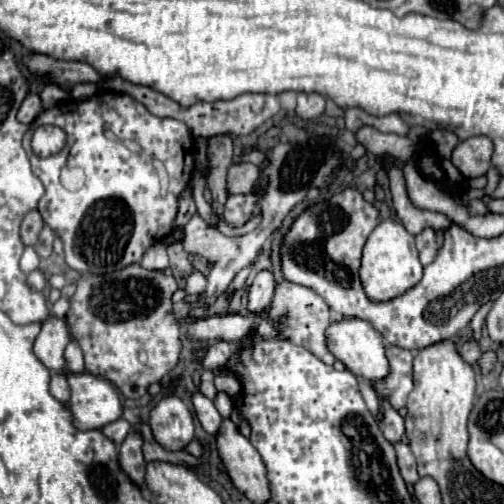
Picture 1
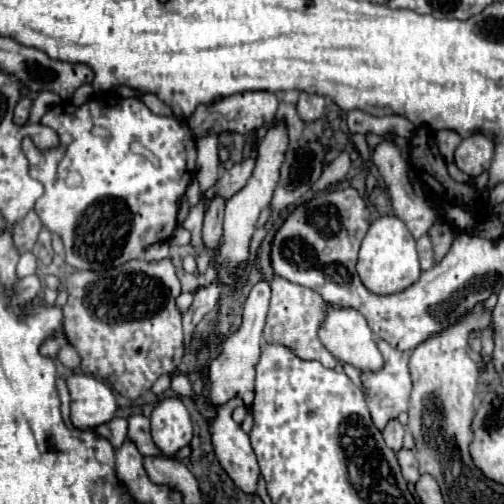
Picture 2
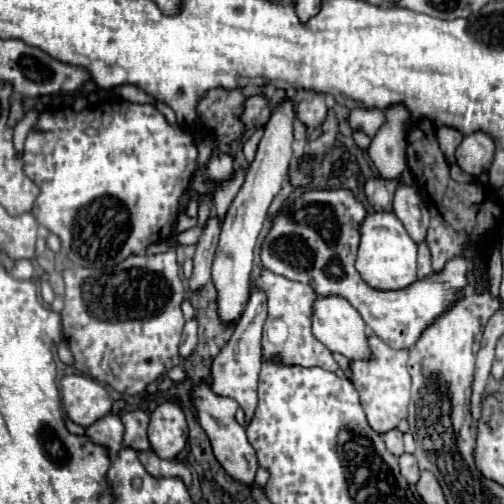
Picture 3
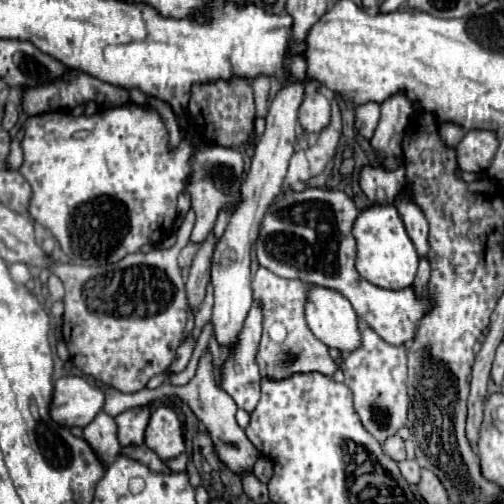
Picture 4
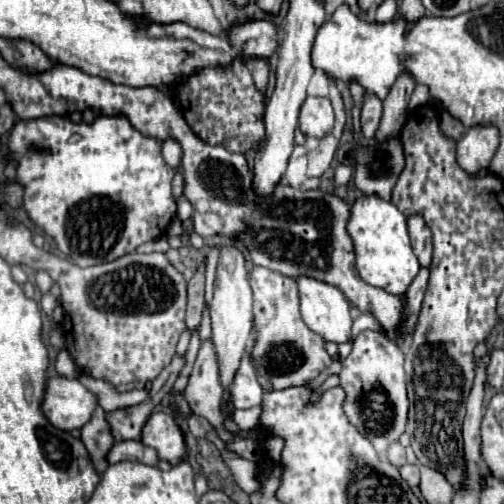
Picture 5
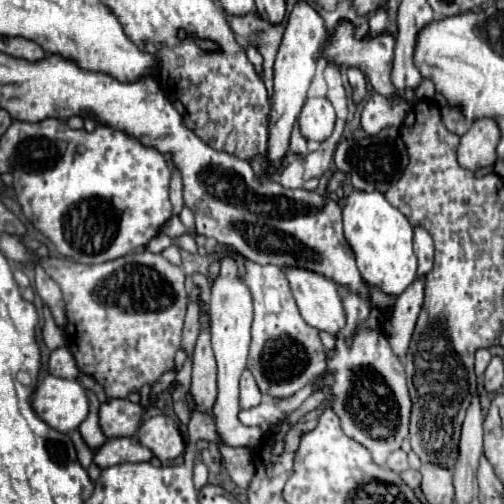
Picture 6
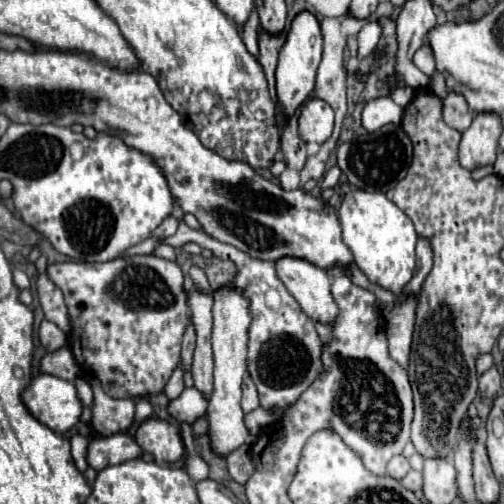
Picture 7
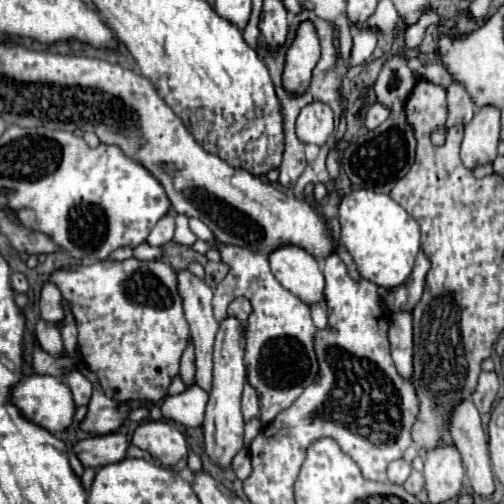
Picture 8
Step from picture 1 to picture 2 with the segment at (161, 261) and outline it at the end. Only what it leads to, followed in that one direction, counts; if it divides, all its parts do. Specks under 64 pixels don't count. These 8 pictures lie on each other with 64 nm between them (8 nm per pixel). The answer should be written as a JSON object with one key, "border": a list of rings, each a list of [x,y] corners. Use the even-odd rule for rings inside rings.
{"border":[[[168,242],[152,244],[152,246],[146,248],[146,254],[144,254],[146,260],[160,260],[160,258],[166,258],[166,256],[168,256]]]}

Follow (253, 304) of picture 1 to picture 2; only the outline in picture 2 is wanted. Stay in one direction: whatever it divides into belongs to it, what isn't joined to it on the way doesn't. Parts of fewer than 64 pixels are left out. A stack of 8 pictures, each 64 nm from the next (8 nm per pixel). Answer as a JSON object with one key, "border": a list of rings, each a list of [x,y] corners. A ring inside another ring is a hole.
{"border":[[[260,280],[252,290],[244,306],[242,324],[240,328],[222,344],[220,352],[210,360],[210,400],[216,406],[222,406],[231,398],[242,398],[246,406],[246,418],[242,422],[242,430],[250,432],[252,428],[252,402],[254,402],[254,374],[256,364],[260,360],[260,346],[262,346],[262,328],[268,314],[268,302],[270,302],[270,284],[266,280]]]}

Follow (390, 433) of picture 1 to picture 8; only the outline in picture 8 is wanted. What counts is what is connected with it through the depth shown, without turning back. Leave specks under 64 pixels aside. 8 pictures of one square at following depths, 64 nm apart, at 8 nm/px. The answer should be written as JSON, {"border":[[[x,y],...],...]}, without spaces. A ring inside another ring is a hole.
{"border":[[[396,460],[396,462],[392,462],[392,464],[388,466],[388,480],[390,480],[392,484],[404,484],[406,478],[410,476],[410,472],[412,472],[412,466],[410,466],[408,462]]]}

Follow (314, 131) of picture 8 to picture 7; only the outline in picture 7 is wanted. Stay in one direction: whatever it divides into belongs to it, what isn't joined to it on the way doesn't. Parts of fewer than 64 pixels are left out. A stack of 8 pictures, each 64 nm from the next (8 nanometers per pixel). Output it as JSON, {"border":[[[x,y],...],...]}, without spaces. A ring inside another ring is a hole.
{"border":[[[310,100],[300,108],[298,116],[298,134],[304,142],[322,144],[328,140],[334,128],[334,111],[324,100]]]}

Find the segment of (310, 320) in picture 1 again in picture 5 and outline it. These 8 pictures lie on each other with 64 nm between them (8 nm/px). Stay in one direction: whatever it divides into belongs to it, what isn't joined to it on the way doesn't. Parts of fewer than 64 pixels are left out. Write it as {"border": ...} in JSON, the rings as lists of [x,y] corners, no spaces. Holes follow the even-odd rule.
{"border":[[[254,266],[250,272],[250,286],[254,292],[254,332],[256,340],[250,350],[252,364],[256,368],[258,382],[264,392],[304,386],[312,378],[316,378],[322,370],[332,364],[332,358],[324,350],[324,340],[312,332],[298,308],[298,288],[296,282],[288,276],[280,276],[280,272],[272,272],[270,268]]]}

